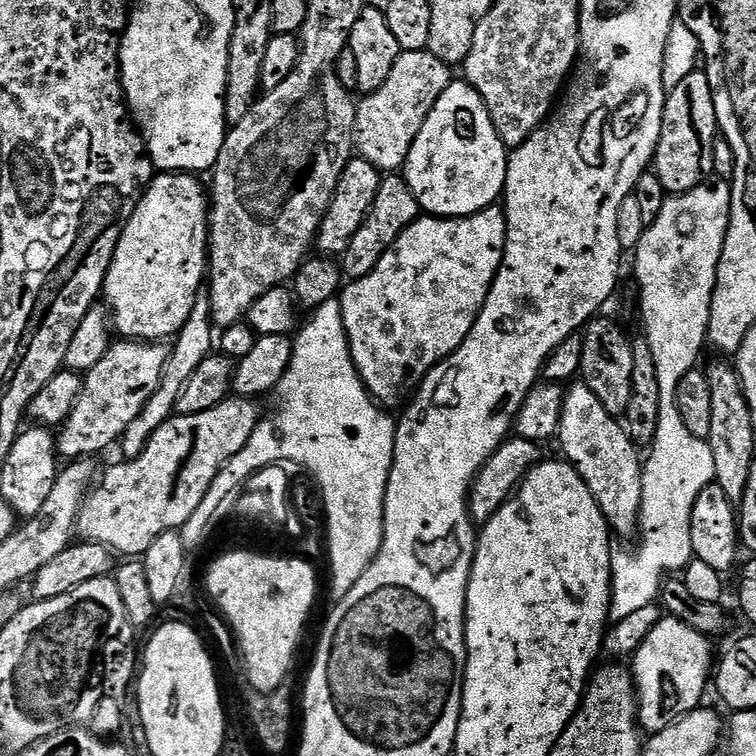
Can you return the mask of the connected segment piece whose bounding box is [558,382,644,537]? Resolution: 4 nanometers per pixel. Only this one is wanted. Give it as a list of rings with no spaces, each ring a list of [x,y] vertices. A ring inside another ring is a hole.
[[[583,382],[567,385],[564,394],[562,422],[558,441],[564,447],[567,463],[586,482],[590,494],[598,502],[609,529],[617,537],[628,536],[640,526],[642,506],[642,452],[628,436],[628,431],[617,417],[612,416],[602,402]]]

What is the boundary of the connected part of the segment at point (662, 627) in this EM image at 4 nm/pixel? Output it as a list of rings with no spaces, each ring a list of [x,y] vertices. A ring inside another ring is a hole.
[[[669,614],[646,634],[646,642],[642,642],[630,660],[632,678],[636,682],[638,719],[645,733],[666,730],[666,726],[678,722],[678,718],[701,707],[703,700],[700,699],[710,688],[710,677],[714,672],[712,644],[709,637]]]

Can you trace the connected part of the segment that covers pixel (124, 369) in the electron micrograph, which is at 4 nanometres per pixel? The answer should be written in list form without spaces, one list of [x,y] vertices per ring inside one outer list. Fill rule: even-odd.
[[[124,340],[113,343],[106,358],[98,362],[83,377],[84,389],[80,401],[74,406],[70,418],[58,432],[58,452],[65,461],[96,458],[99,452],[115,445],[124,435],[126,426],[142,414],[142,406],[150,402],[154,390],[158,390],[164,367],[168,365],[169,349],[160,342]]]

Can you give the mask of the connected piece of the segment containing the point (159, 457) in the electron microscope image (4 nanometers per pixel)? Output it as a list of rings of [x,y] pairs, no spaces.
[[[229,398],[223,400],[218,406],[214,406],[210,410],[202,410],[202,414],[190,414],[182,416],[173,414],[171,418],[162,426],[158,426],[158,434],[154,434],[154,438],[150,438],[150,442],[146,446],[146,450],[142,450],[142,454],[125,459],[125,464],[116,464],[113,468],[108,468],[104,472],[104,477],[99,477],[98,483],[89,491],[84,498],[84,505],[80,507],[80,518],[78,521],[78,532],[85,541],[101,544],[107,548],[111,548],[113,553],[119,554],[124,558],[140,558],[146,550],[150,550],[150,546],[154,542],[154,538],[158,538],[158,534],[166,534],[183,529],[184,523],[192,517],[194,510],[198,510],[198,506],[209,499],[210,493],[213,491],[212,483],[214,478],[221,470],[230,462],[230,458],[234,458],[234,454],[238,454],[238,450],[242,450],[246,446],[246,442],[250,438],[250,434],[260,425],[262,419],[262,411],[255,399],[252,398]]]

